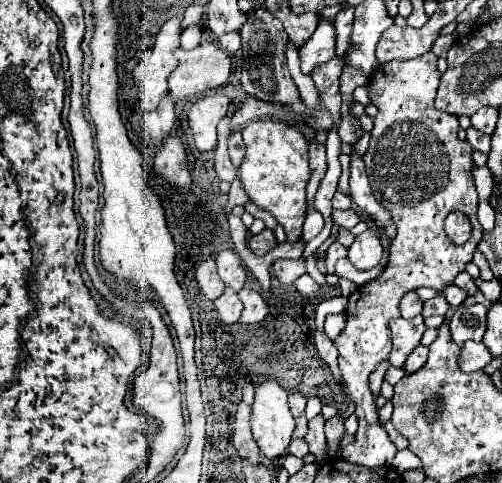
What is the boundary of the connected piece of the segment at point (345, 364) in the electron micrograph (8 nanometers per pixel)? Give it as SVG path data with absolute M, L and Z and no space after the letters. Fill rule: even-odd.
M433 51L419 55L415 59L407 61L393 60L375 69L369 78L368 85L371 89L371 103L379 107L379 113L375 115L375 127L371 131L371 143L367 153L363 155L365 167L367 167L367 177L371 183L371 191L375 199L391 213L391 221L397 229L397 235L389 243L389 263L383 269L383 273L369 281L367 285L361 285L351 297L347 305L347 325L339 339L335 341L335 347L339 351L339 367L343 373L343 381L357 403L355 415L359 417L359 429L355 433L355 441L345 445L341 449L341 457L353 463L359 463L363 467L381 467L381 465L391 465L397 447L389 439L387 431L381 427L377 421L377 407L373 393L369 389L369 375L381 365L383 361L389 359L391 353L391 331L389 331L389 321L399 317L399 299L403 293L413 291L417 287L429 287L436 291L441 291L441 287L453 283L453 279L465 271L465 265L473 259L473 251L477 243L481 241L483 227L477 221L477 189L473 181L473 159L471 159L471 145L463 143L457 137L459 121L457 117L451 117L439 109L433 107L437 85L439 85L441 73L437 69L437 55ZM451 211L463 211L473 225L473 235L467 243L455 245L443 229L443 221Z

